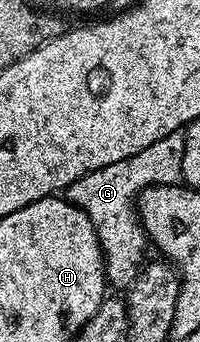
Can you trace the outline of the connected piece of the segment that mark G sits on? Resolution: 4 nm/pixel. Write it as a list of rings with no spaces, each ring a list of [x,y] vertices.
[[[183,132],[166,135],[166,139],[158,139],[158,143],[150,143],[150,147],[142,147],[130,159],[122,159],[122,163],[110,163],[110,167],[102,167],[98,171],[90,171],[82,175],[66,190],[66,200],[76,205],[90,219],[94,231],[98,235],[100,250],[104,256],[104,275],[113,290],[127,291],[140,274],[145,264],[144,252],[150,249],[148,234],[140,222],[138,198],[143,189],[151,185],[181,184],[182,155],[184,154]]]

